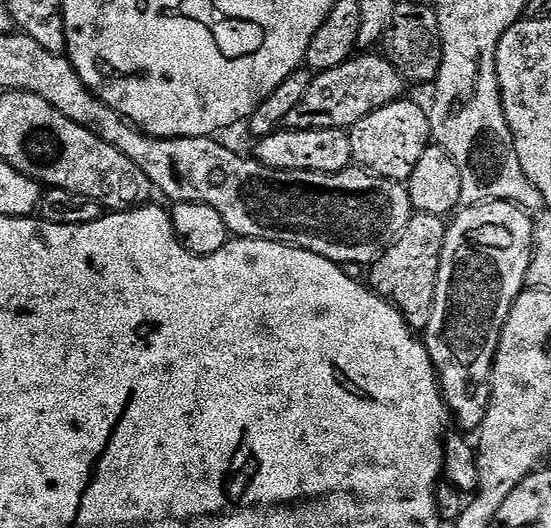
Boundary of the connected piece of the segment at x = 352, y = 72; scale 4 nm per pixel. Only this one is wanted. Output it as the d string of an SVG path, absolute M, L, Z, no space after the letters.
M361 52L338 67L318 73L310 80L303 98L288 112L284 125L291 130L348 131L356 122L387 104L398 101L407 89L404 76L380 53Z

